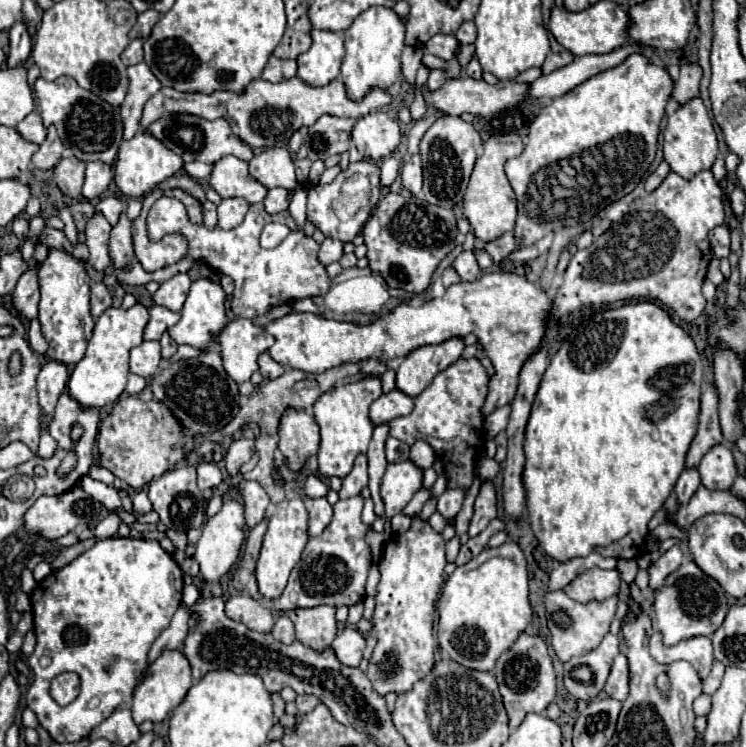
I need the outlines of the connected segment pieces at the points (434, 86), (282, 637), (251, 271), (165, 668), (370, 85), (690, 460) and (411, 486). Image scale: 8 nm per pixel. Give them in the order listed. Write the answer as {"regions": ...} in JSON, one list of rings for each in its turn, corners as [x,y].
{"regions":[[[[434,69],[434,71],[430,71],[430,77],[428,77],[428,81],[426,81],[426,89],[428,89],[428,91],[438,91],[438,89],[444,85],[444,81],[446,81],[444,71]]],[[[286,615],[278,617],[278,621],[274,623],[274,627],[272,627],[270,633],[274,635],[274,639],[278,639],[278,641],[282,641],[286,645],[290,645],[290,643],[296,641],[296,637],[294,637],[294,623]]],[[[160,197],[148,217],[146,217],[146,229],[150,241],[160,241],[166,233],[180,233],[188,239],[188,257],[194,261],[204,261],[212,269],[220,271],[222,275],[232,277],[234,281],[234,295],[230,301],[230,307],[236,317],[264,317],[270,307],[292,303],[296,299],[314,297],[314,295],[326,295],[330,289],[330,277],[326,275],[326,269],[318,263],[318,243],[312,237],[306,237],[302,231],[290,233],[276,249],[262,249],[258,239],[264,229],[264,225],[270,221],[284,223],[288,227],[294,227],[294,219],[288,211],[282,211],[278,215],[270,215],[264,211],[262,203],[250,205],[244,221],[230,231],[224,231],[220,227],[208,229],[206,225],[194,225],[190,223],[184,205],[178,199]]],[[[164,651],[148,669],[146,679],[142,685],[138,685],[138,691],[134,691],[132,699],[132,719],[136,725],[144,721],[160,723],[164,721],[178,703],[186,697],[186,691],[192,687],[192,675],[190,675],[190,663],[180,651]]],[[[370,7],[344,31],[346,57],[342,61],[342,83],[352,101],[360,101],[370,89],[388,89],[400,77],[400,53],[404,49],[404,23],[388,7]]],[[[708,385],[706,391],[702,391],[702,405],[700,405],[700,425],[698,433],[690,443],[688,455],[686,455],[686,467],[698,467],[700,459],[718,443],[722,443],[722,431],[718,423],[718,395],[716,387]]],[[[412,461],[388,465],[380,483],[380,497],[384,501],[385,508],[386,534],[392,532],[391,524],[388,522],[406,507],[406,503],[414,497],[414,493],[420,487],[422,487],[422,469],[418,469]]]]}

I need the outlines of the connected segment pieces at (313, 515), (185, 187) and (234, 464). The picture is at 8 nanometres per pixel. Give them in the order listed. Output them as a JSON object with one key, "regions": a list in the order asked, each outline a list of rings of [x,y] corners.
{"regions":[[[[318,497],[318,499],[312,499],[310,505],[308,505],[308,535],[310,537],[318,537],[330,523],[332,519],[332,507],[330,503],[324,499],[324,497]]],[[[182,173],[172,175],[170,179],[162,181],[158,187],[160,187],[162,191],[168,191],[168,189],[182,189],[182,191],[186,191],[188,195],[192,195],[194,199],[198,199],[200,203],[204,203],[204,201],[206,201],[206,195],[204,195],[202,187],[200,187],[194,179],[190,179],[188,175],[182,175]]],[[[236,439],[232,445],[230,445],[230,449],[228,449],[228,453],[226,453],[226,457],[224,457],[224,467],[226,467],[226,473],[230,475],[230,477],[236,477],[240,471],[240,467],[246,463],[246,461],[250,461],[250,457],[252,457],[252,453],[254,453],[254,441],[252,439]]]]}

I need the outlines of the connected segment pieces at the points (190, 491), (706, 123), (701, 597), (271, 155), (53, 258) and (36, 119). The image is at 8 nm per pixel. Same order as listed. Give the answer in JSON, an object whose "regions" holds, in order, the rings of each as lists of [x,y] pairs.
{"regions":[[[[184,465],[174,471],[168,471],[166,475],[154,479],[154,483],[148,485],[148,495],[154,505],[154,511],[160,515],[160,521],[178,533],[186,533],[188,529],[202,529],[206,523],[206,499],[202,491],[196,485],[196,467]]],[[[698,97],[686,103],[686,107],[678,107],[676,113],[668,117],[668,125],[664,129],[664,159],[670,163],[670,169],[684,179],[692,179],[700,171],[710,171],[716,157],[718,141],[702,99]]],[[[684,561],[682,567],[670,573],[664,581],[664,587],[658,591],[654,599],[656,629],[662,633],[662,641],[668,647],[700,635],[710,637],[722,625],[726,611],[728,611],[726,591],[712,577],[708,577],[694,561]]],[[[274,147],[258,153],[250,161],[250,175],[266,189],[284,187],[294,191],[294,187],[298,185],[294,175],[294,159],[284,147]]],[[[48,249],[48,255],[40,263],[36,275],[40,283],[38,321],[42,335],[48,341],[46,357],[64,365],[76,365],[86,353],[86,345],[94,329],[94,319],[90,315],[90,277],[84,269],[84,261],[60,249]]],[[[36,111],[26,115],[14,129],[22,135],[22,139],[36,143],[36,145],[42,145],[46,139],[46,127],[42,125],[42,117]]]]}

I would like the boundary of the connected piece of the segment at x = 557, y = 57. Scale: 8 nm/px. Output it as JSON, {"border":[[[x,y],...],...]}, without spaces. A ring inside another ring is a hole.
{"border":[[[566,49],[560,51],[560,53],[550,53],[546,57],[546,63],[542,65],[542,73],[548,75],[548,73],[552,73],[552,71],[556,71],[556,69],[572,63],[572,59],[574,59],[574,55],[570,51],[566,51]]]}

